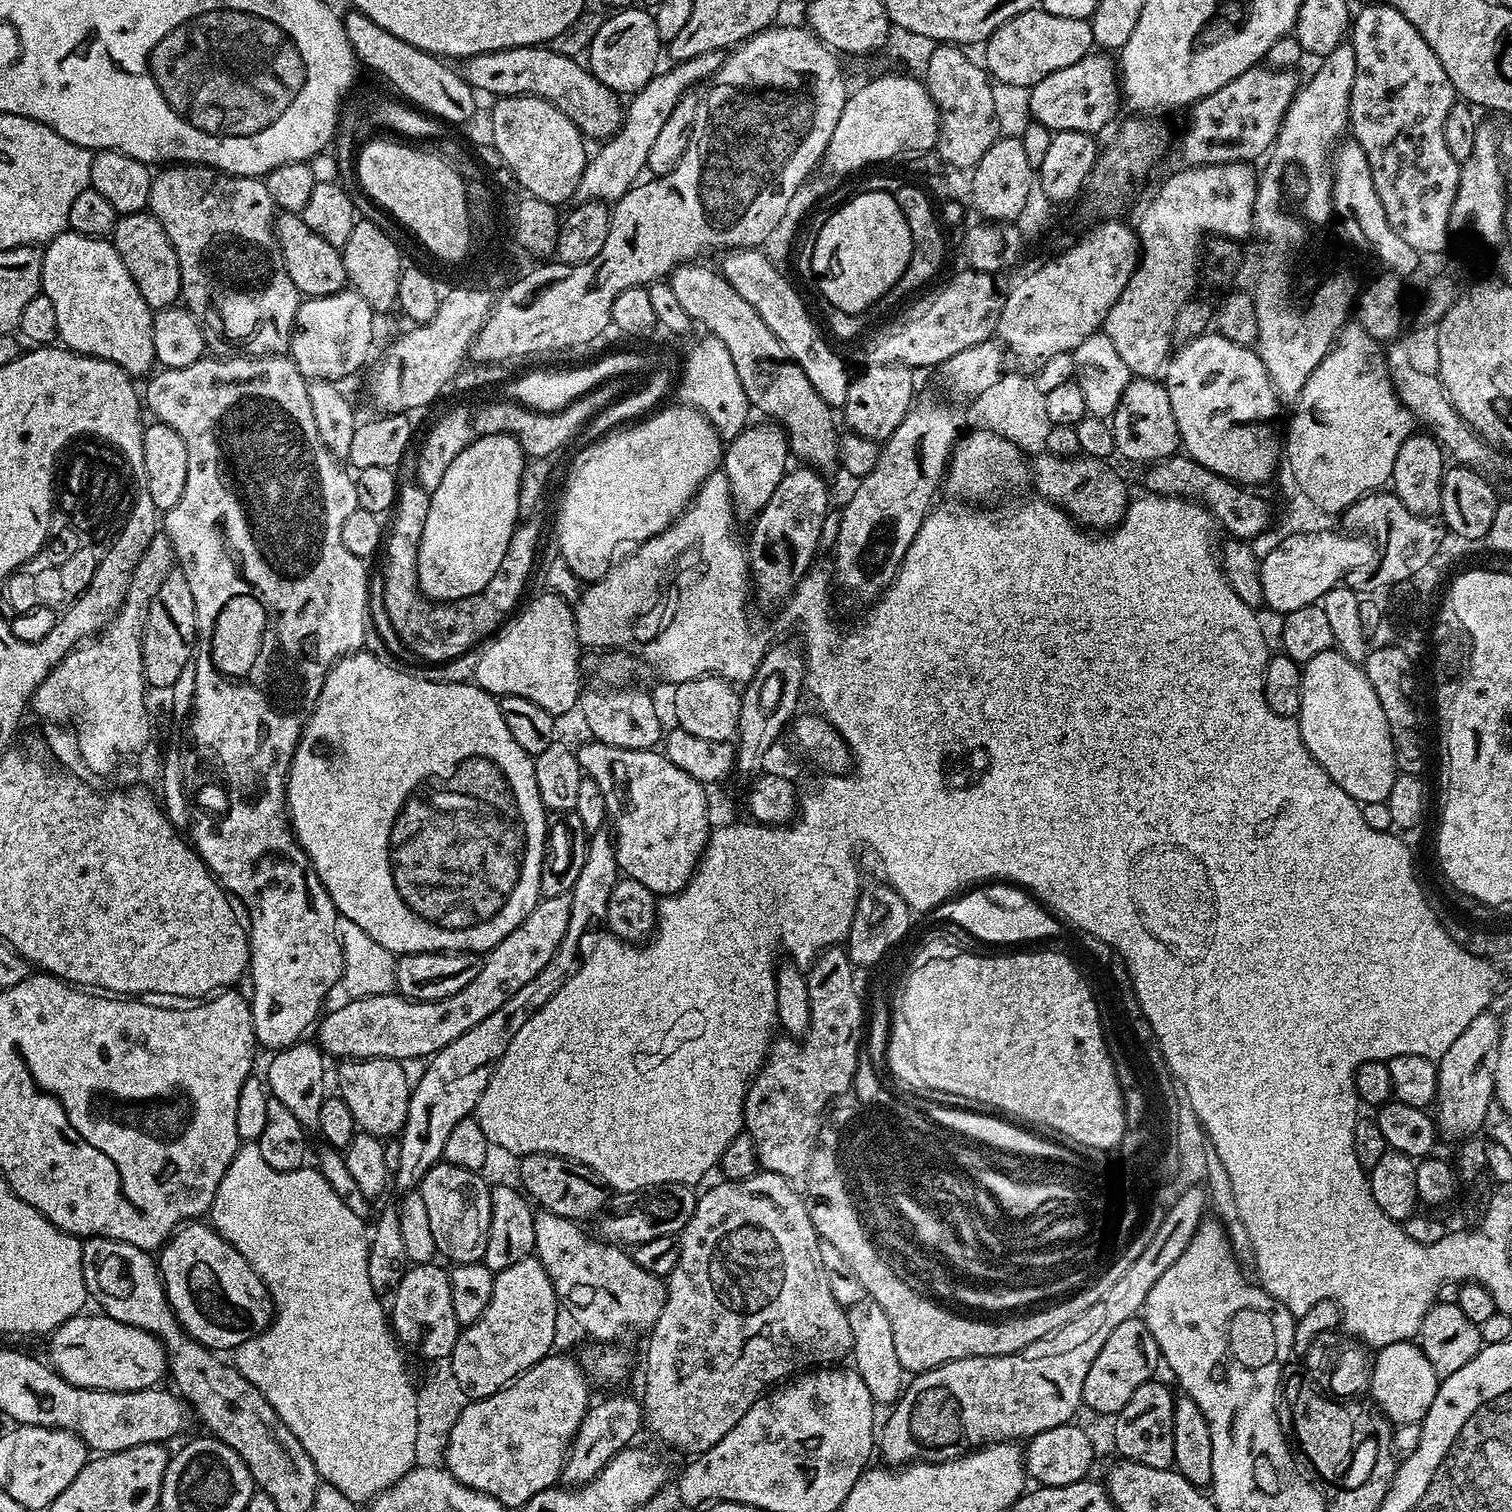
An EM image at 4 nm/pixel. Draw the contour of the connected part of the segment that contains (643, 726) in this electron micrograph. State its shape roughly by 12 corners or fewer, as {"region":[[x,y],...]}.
{"region":[[588,688],[578,713],[593,741],[655,749],[651,691]]}

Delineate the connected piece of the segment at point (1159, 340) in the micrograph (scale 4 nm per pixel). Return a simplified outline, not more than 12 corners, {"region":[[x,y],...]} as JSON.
{"region":[[1251,163],[1179,169],[1144,208],[1102,330],[1133,377],[1173,351],[1200,236],[1247,237]]}

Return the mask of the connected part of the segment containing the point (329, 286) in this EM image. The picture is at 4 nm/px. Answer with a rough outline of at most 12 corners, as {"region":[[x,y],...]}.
{"region":[[280,212],[274,227],[301,297],[345,291],[341,249]]}

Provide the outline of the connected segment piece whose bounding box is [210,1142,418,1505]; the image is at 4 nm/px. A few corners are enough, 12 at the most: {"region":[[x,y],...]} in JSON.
{"region":[[241,1143],[210,1223],[274,1315],[234,1367],[358,1505],[416,1464],[369,1229]]}

